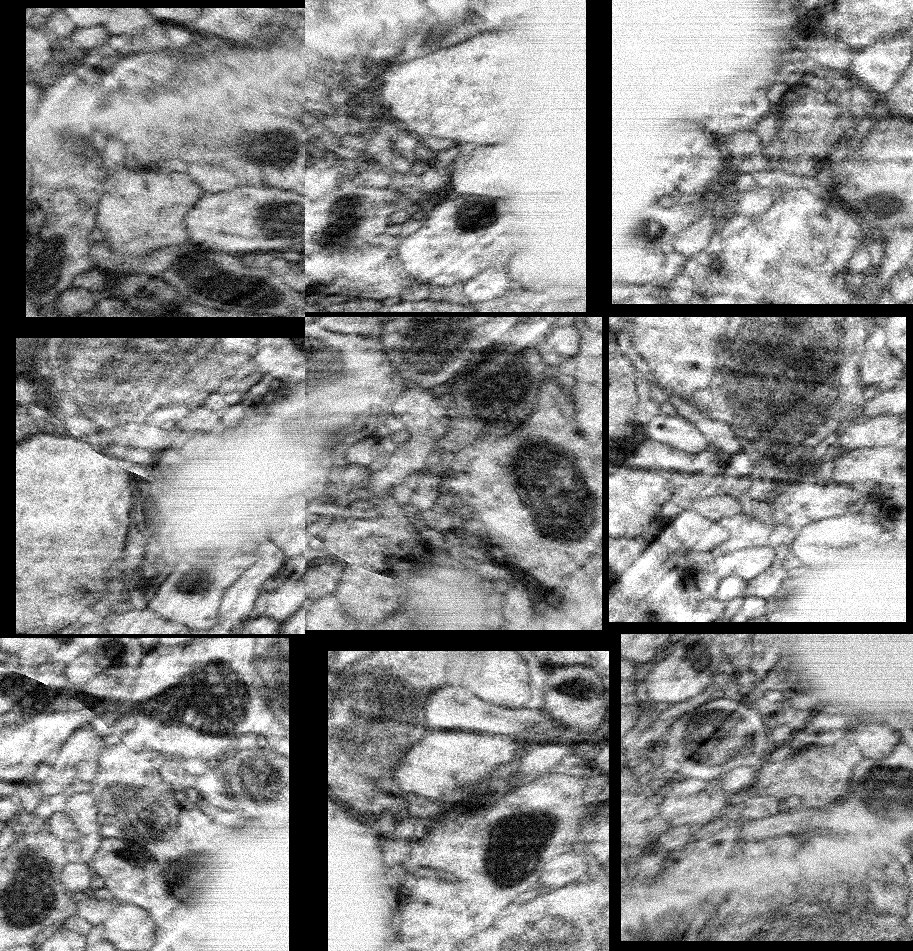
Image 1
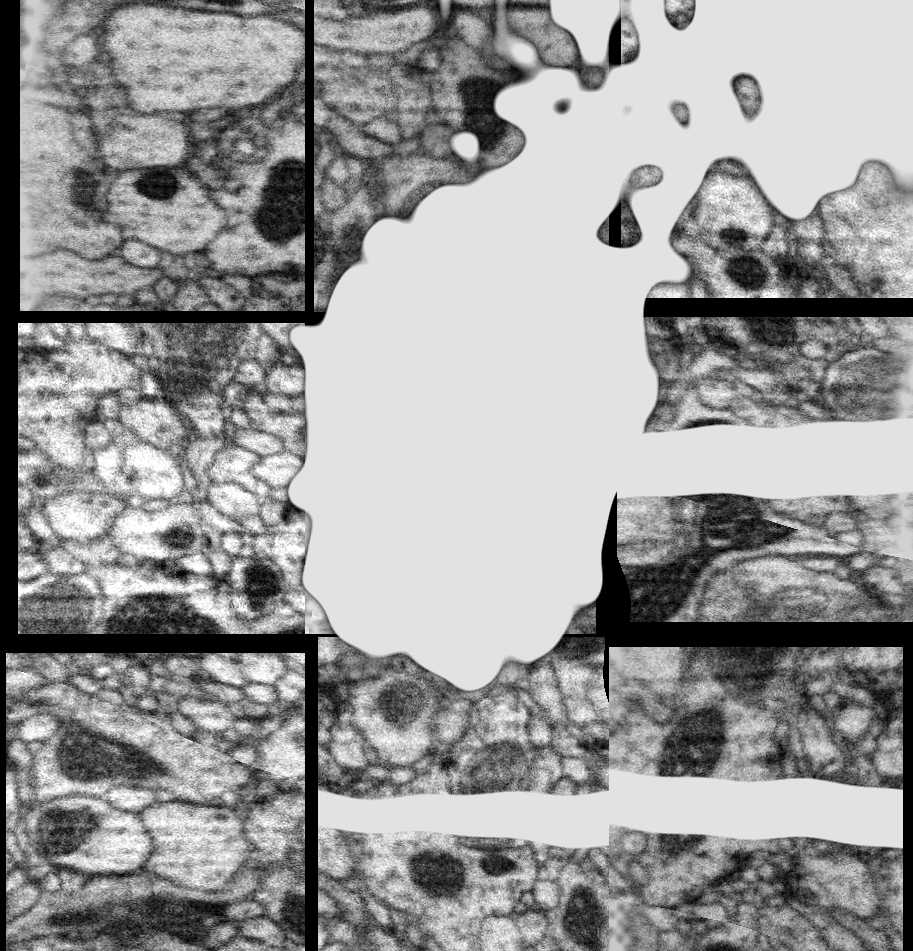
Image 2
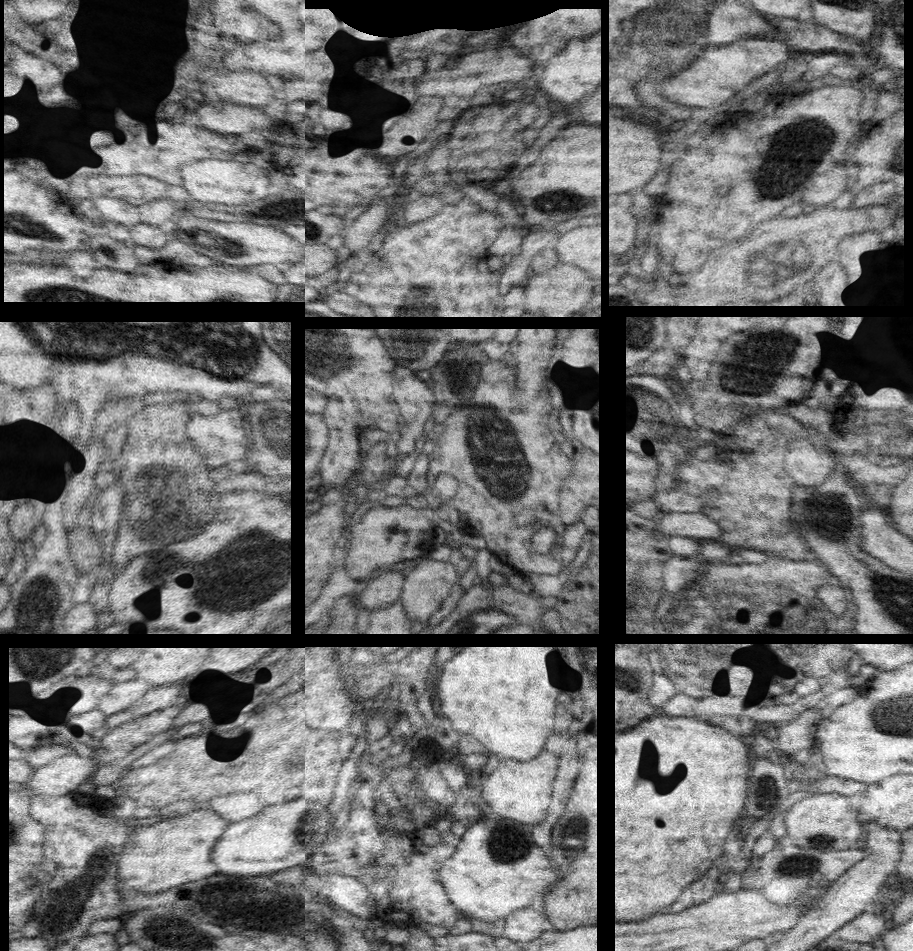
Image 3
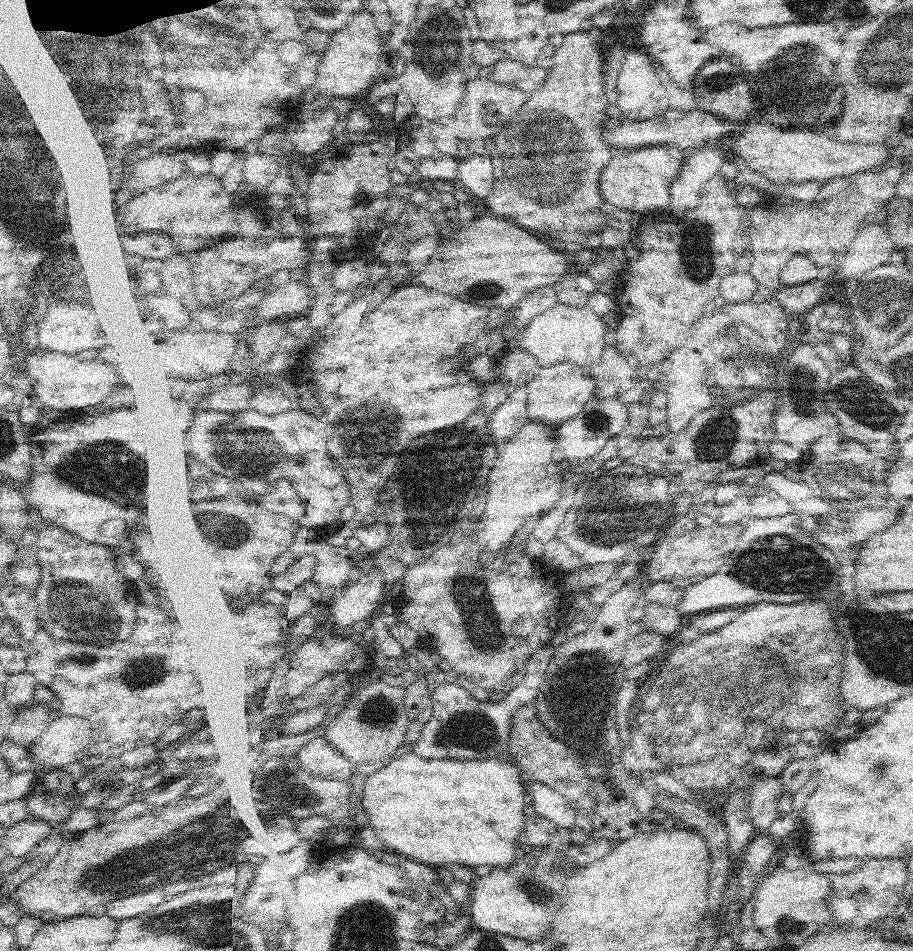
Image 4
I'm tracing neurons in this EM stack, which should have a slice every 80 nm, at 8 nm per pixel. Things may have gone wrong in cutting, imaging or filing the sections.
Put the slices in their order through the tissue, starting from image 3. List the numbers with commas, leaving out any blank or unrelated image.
3, 1, 2, 4

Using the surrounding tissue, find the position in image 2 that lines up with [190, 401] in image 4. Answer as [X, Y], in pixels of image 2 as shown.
[96, 566]

